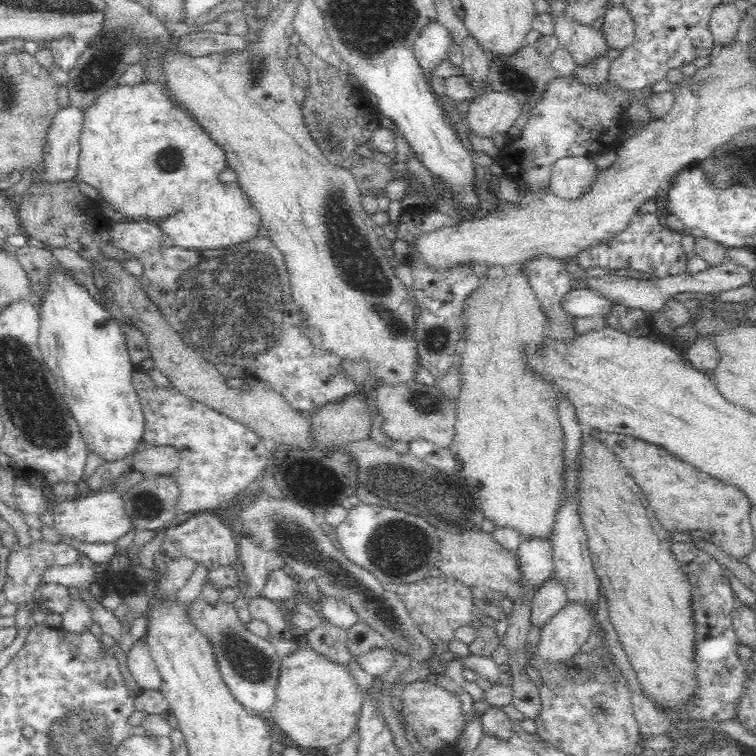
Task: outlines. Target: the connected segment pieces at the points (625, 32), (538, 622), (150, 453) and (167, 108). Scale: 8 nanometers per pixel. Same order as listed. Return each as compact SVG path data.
M620 6L605 12L604 25L600 30L609 50L624 54L626 48L633 44L633 27L630 26L628 14Z
M552 579L544 584L543 589L539 590L534 597L531 598L530 619L532 628L544 628L549 624L553 616L560 612L566 606L564 600L564 591L560 585L556 585L556 581Z
M171 446L148 447L136 453L132 469L143 474L170 476L179 467L180 451Z
M140 83L132 88L120 86L120 88L112 88L106 92L104 96L100 96L98 100L83 112L82 132L80 137L81 152L80 164L77 172L76 180L90 184L92 188L98 190L98 201L107 203L124 216L130 218L140 218L138 220L147 220L155 225L159 225L162 233L168 234L172 238L174 245L182 249L198 249L198 250L220 250L227 249L234 245L243 245L253 238L256 238L256 232L260 230L261 214L252 209L248 200L244 196L237 184L224 185L218 180L218 175L226 167L224 152L204 133L200 127L196 125L196 121L192 121L186 113L180 112L176 105L172 105L168 99L164 98L161 91L160 83Z

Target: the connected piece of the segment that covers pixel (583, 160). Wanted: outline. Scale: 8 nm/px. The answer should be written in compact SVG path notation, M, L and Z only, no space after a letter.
M591 156L564 158L552 167L548 192L562 201L579 200L591 193L596 179Z

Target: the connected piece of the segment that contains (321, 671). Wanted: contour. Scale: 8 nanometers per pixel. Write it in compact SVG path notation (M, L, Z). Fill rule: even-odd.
M301 642L301 649L281 659L281 668L275 688L275 698L270 706L272 722L286 734L286 738L298 746L302 752L311 752L315 755L329 752L337 744L349 737L358 722L364 703L364 697L359 692L345 665L338 665L316 654Z

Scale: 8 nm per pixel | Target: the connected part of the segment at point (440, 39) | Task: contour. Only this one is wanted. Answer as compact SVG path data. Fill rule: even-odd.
M431 21L420 30L412 50L424 72L431 73L437 68L436 66L447 59L452 44L450 32L437 21Z

